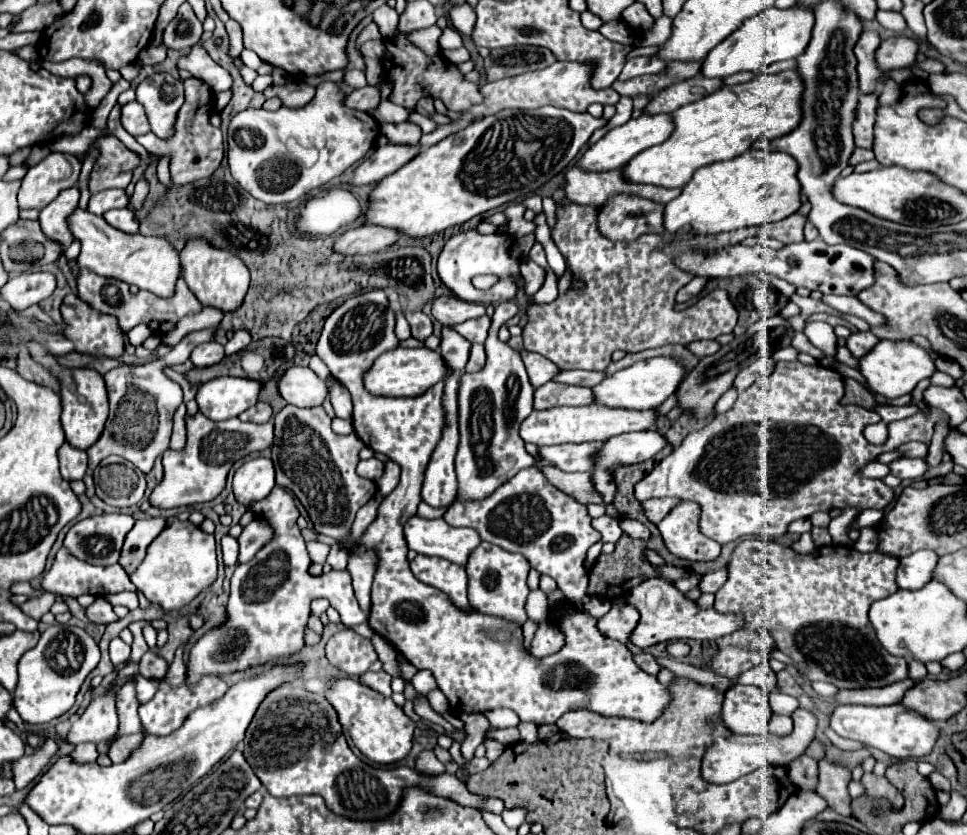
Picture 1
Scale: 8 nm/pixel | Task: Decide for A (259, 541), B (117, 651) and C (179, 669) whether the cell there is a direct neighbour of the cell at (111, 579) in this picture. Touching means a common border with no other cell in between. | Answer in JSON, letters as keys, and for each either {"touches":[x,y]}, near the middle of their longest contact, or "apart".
{"A":"apart","B":"apart","C":"apart"}

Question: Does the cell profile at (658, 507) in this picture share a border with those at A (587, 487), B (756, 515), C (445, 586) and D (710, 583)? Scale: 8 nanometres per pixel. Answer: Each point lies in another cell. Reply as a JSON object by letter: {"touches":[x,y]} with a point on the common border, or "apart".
{"A":"apart","B":{"touches":[662,497]},"C":"apart","D":"apart"}

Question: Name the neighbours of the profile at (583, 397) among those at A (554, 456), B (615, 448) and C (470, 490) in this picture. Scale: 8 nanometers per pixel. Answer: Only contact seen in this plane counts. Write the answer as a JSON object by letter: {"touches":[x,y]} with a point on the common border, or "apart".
{"A":"apart","B":"apart","C":{"touches":[532,398]}}

